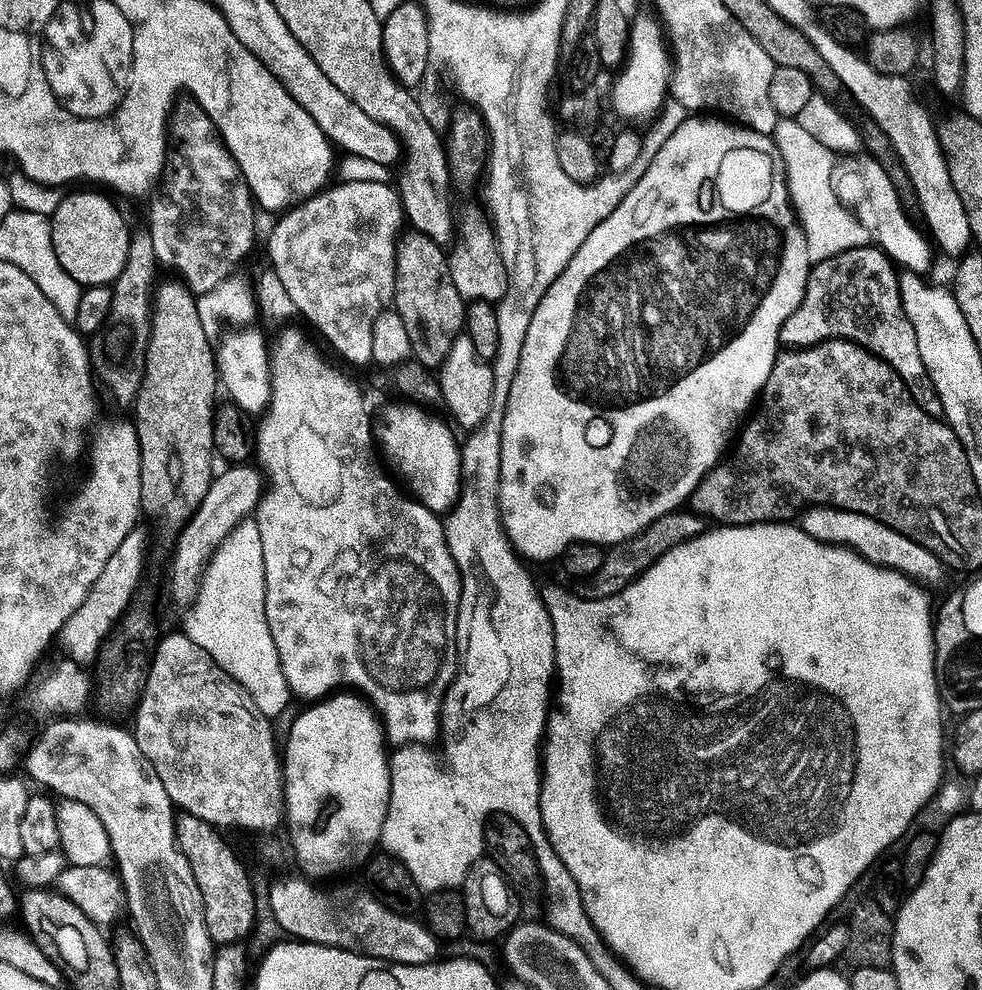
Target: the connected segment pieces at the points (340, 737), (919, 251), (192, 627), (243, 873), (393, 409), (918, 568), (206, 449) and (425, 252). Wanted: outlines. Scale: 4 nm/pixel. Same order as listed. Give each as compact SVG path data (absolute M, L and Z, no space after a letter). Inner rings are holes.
M351 690L329 694L305 708L308 709L292 724L288 745L285 743L282 748L286 833L292 839L299 871L313 881L328 882L331 876L363 869L373 859L376 844L378 848L384 839L384 823L394 787L392 768L388 765L389 742L384 734L384 721L376 715L375 708Z
M860 154L843 159L838 170L842 176L850 176L854 184L859 184L858 190L864 194L865 200L860 200L854 207L854 214L865 233L874 238L873 243L883 249L894 264L911 275L929 275L936 254L929 237L914 226L910 220L909 211L901 202L893 180L889 178L887 167L870 154ZM868 155L868 156L866 156Z
M247 519L234 529L212 556L200 583L200 592L188 613L190 613L188 628L186 627L188 637L198 642L198 646L202 646L202 650L206 650L210 658L214 658L214 662L222 672L233 676L252 695L258 710L262 710L267 720L279 721L279 716L294 704L294 697L286 682L286 674L278 658L278 646L274 646L274 634L270 634L270 622L266 618L266 566L262 550L262 534L255 519Z
M187 814L176 821L176 841L194 870L198 890L202 890L202 902L206 914L206 926L213 945L239 944L253 935L256 925L256 885L254 876L236 857L236 852L223 840L221 833L211 824Z
M394 404L377 419L374 436L389 469L397 469L402 474L411 495L432 513L444 516L460 500L463 451L451 428L432 416L435 415L414 404Z
M809 508L801 513L800 527L816 541L849 547L872 564L900 571L927 587L942 583L948 574L944 562L932 551L868 515L838 511L836 508Z
M182 282L176 284L161 283L154 293L152 301L152 337L148 347L148 365L146 366L146 378L140 387L140 395L135 397L136 433L140 439L140 453L142 454L142 470L140 471L140 503L143 511L148 512L154 519L160 520L160 524L168 532L179 534L192 520L192 516L202 506L207 492L212 486L214 471L212 472L212 460L217 459L216 443L214 442L214 426L216 425L216 413L218 403L216 404L216 391L221 391L220 373L217 371L217 349L213 346L213 337L208 336L205 327L202 324L202 318L199 317L198 306L196 305L197 297Z
M415 230L409 231L396 249L394 310L410 333L414 359L429 370L438 370L444 365L454 342L466 328L466 301L458 294L458 286L454 286L448 257L449 253L441 245Z

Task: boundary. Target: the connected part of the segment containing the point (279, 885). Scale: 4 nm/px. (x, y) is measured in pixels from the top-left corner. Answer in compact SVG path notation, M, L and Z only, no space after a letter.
M295 875L285 880L277 879L270 894L274 916L293 941L346 950L359 956L385 960L387 964L422 966L441 959L441 941L427 926L419 919L390 910L371 891L328 888L332 886L321 886L303 875Z

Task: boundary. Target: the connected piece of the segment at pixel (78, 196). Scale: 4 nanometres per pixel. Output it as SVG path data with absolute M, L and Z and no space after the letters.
M100 190L92 191L96 192L76 192L73 196L65 195L57 212L50 217L54 251L58 256L58 262L61 263L66 274L85 289L115 285L126 266L132 237L130 224L124 221L123 214L103 196L105 193Z

